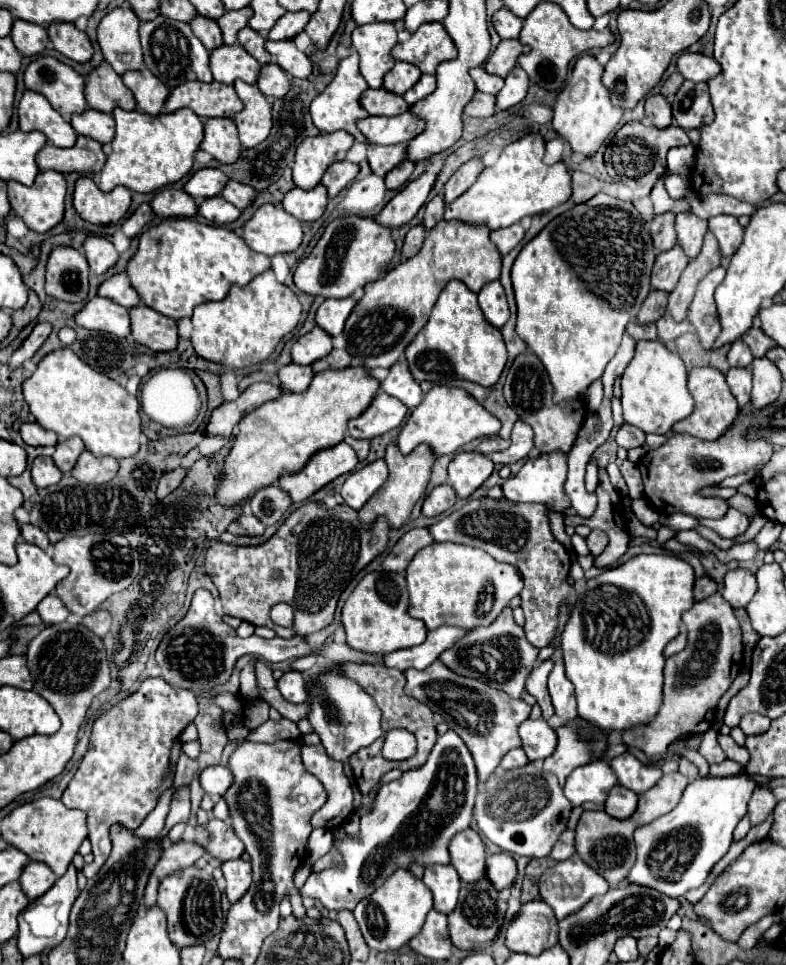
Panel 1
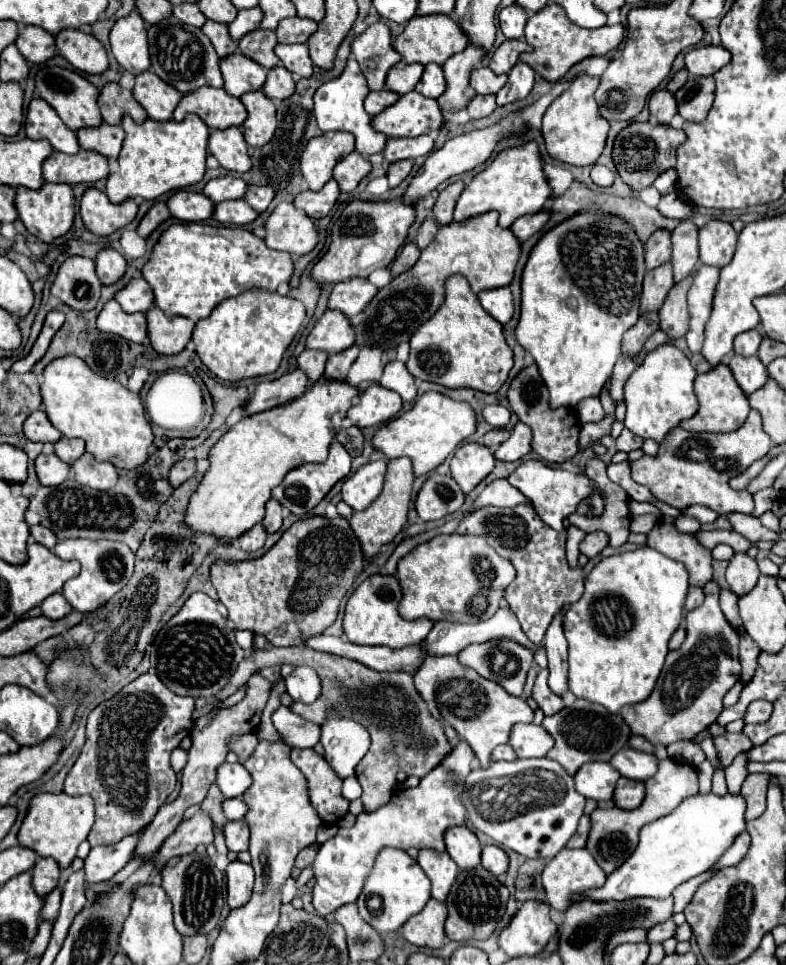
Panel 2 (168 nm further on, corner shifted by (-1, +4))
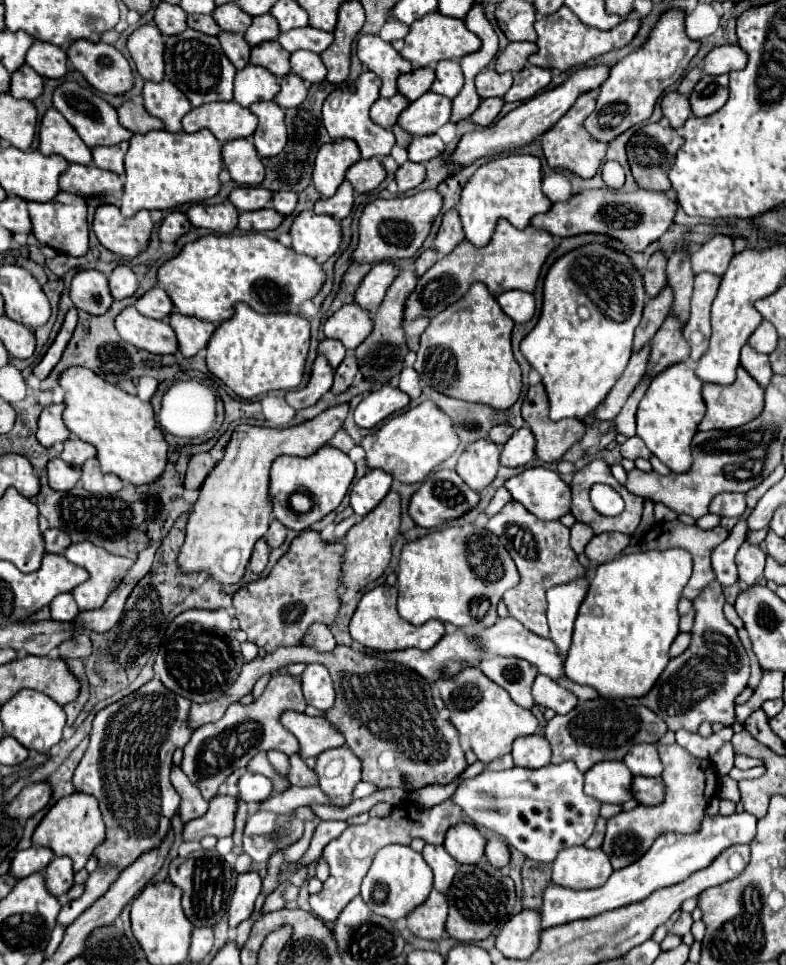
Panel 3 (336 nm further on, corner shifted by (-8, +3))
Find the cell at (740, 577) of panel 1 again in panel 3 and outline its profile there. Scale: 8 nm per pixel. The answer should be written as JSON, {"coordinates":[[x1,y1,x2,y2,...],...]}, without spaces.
{"coordinates":[[744,542,736,554,736,566,738,566,740,582,746,586,756,584,762,576,764,562,766,562,766,554,760,550,760,546]]}

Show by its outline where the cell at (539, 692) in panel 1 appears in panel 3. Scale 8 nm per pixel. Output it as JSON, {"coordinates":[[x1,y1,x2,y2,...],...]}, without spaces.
{"coordinates":[[538,674,534,680,532,696,538,706,552,708,556,714,566,714,578,704,578,698,570,690,564,690,560,684,550,678,544,678,542,674]]}

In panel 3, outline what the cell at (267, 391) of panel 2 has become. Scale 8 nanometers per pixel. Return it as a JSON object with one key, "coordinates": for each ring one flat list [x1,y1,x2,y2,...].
{"coordinates":[[318,356,314,366,312,366,312,376,310,376,310,382,304,386,304,388,298,388,298,390,290,390,286,394,286,402,290,406,294,406,296,410,302,410,306,406,312,406,316,404,334,384,334,370,332,366,328,364,326,356]]}

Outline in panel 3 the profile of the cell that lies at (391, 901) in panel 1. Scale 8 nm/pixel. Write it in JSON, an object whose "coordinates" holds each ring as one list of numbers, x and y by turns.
{"coordinates":[[390,844,378,850,368,874,362,880,360,896,368,904,368,908,380,916,390,920,406,918,414,906,420,906,432,890,432,870,422,858,422,854,414,852,410,846]]}

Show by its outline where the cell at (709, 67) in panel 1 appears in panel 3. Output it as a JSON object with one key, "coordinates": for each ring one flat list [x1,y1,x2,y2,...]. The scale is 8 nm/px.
{"coordinates":[[726,44,714,48,704,58,704,72,720,76,734,70,742,70,746,64,748,64,748,54,744,54,744,50,740,50,738,44]]}

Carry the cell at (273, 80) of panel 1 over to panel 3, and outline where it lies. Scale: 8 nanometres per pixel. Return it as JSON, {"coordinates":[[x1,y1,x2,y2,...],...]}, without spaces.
{"coordinates":[[288,74,280,80,280,94,274,98,274,102,282,108,296,108,298,104,304,102,306,94,308,94,308,88,304,84,304,80,296,74]]}

